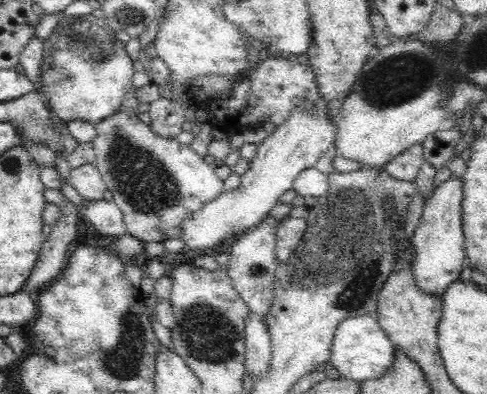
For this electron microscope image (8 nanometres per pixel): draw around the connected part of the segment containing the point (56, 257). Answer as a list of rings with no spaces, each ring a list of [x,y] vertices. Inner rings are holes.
[[[71,200],[58,207],[60,216],[56,226],[51,227],[44,248],[40,252],[40,258],[34,263],[32,272],[20,291],[36,292],[46,282],[52,282],[57,278],[63,267],[66,266],[66,258],[69,257],[69,249],[76,238],[76,222],[81,218],[80,208],[72,204]]]

